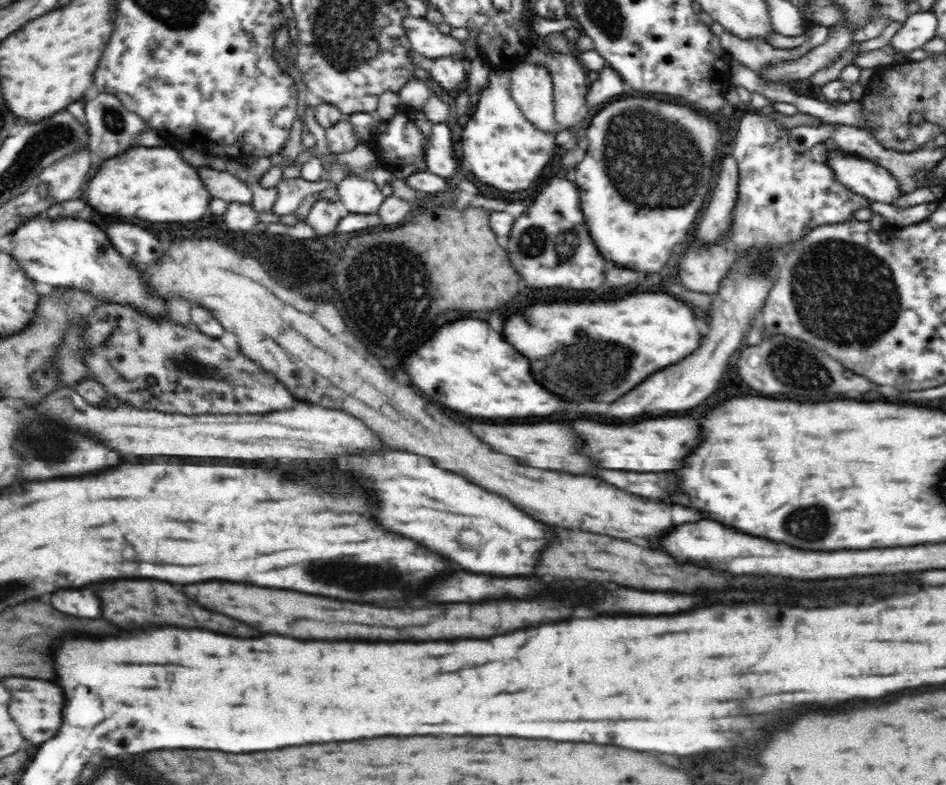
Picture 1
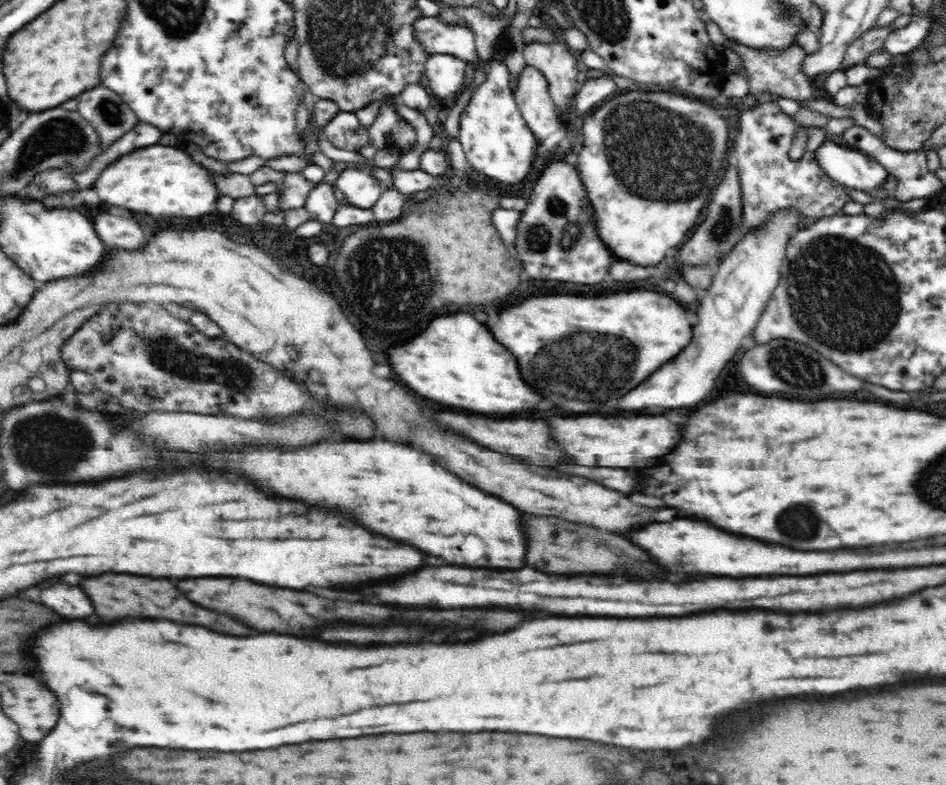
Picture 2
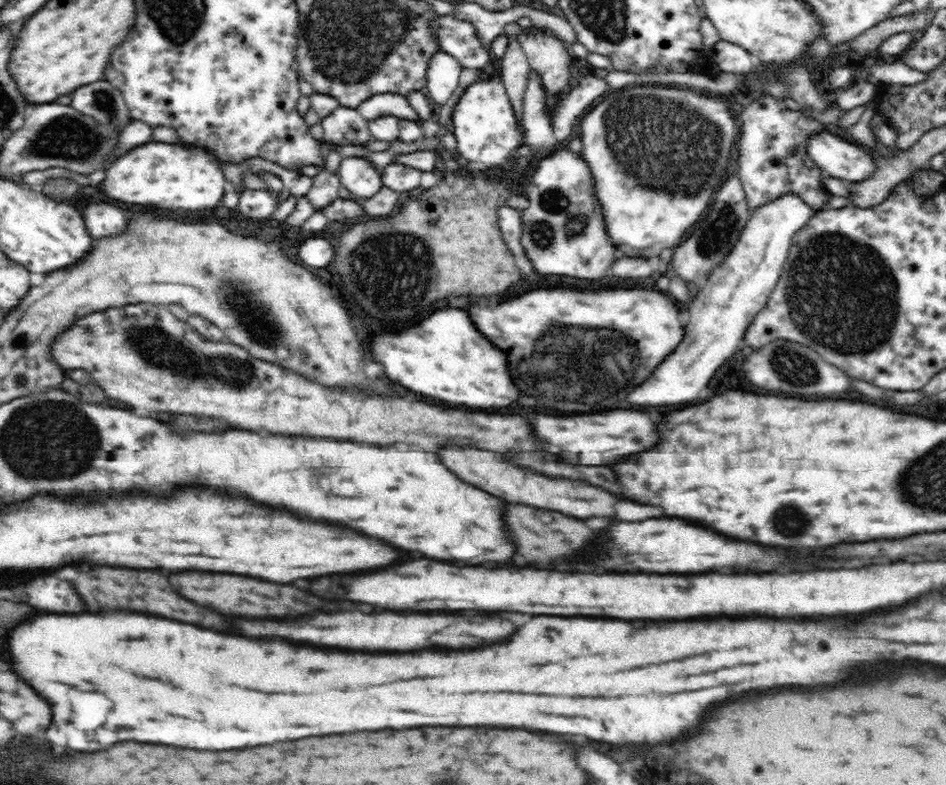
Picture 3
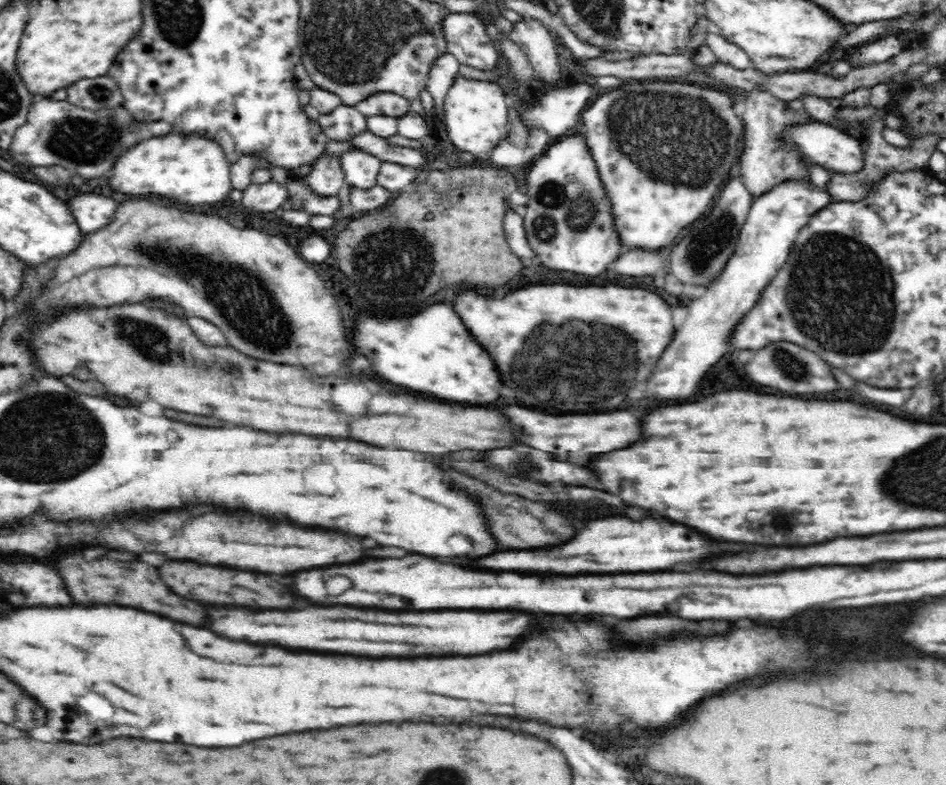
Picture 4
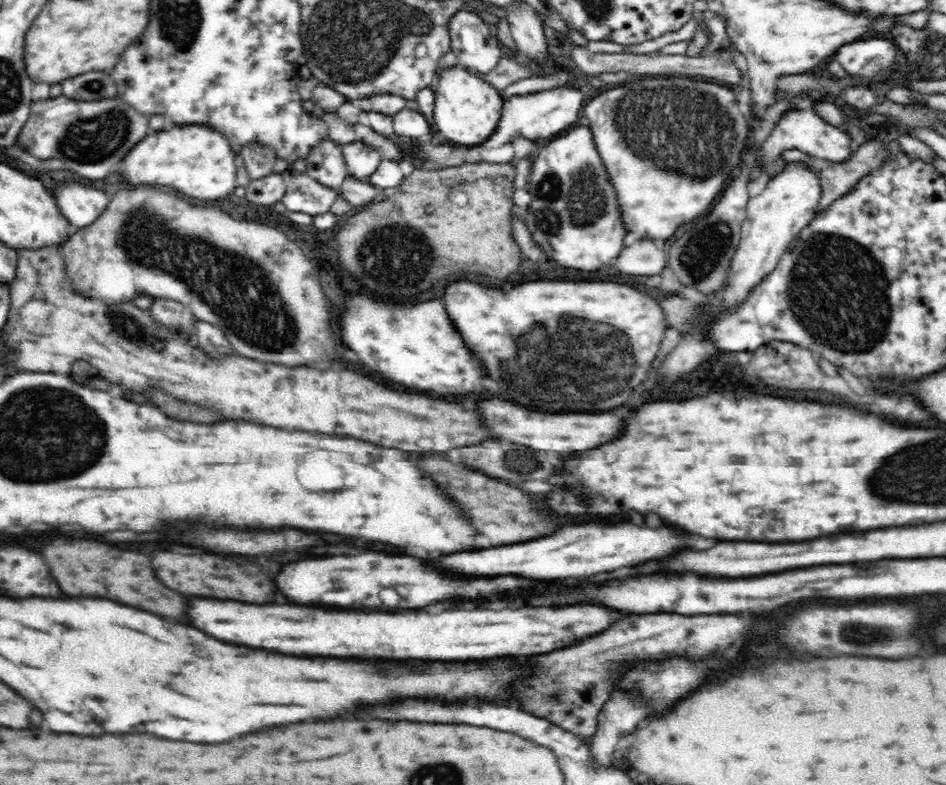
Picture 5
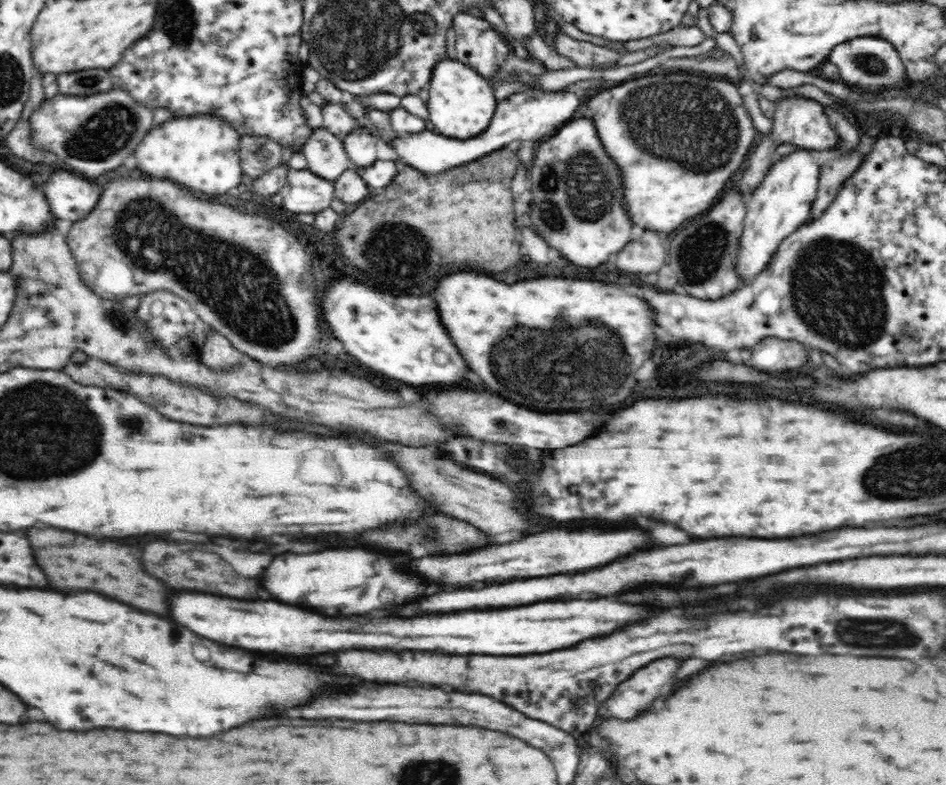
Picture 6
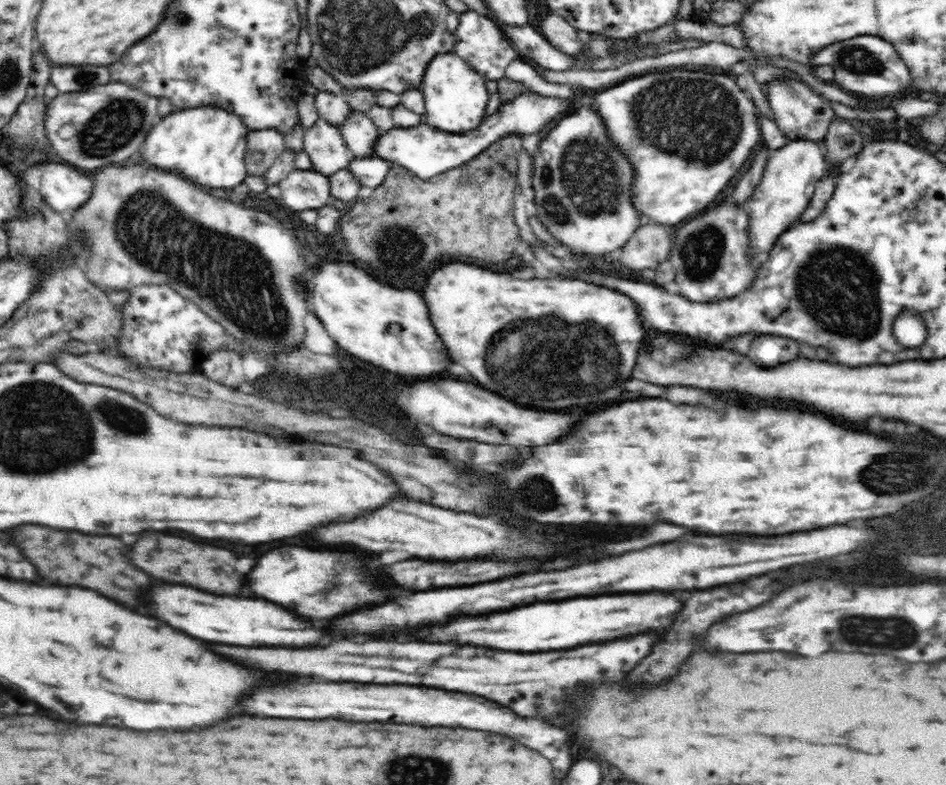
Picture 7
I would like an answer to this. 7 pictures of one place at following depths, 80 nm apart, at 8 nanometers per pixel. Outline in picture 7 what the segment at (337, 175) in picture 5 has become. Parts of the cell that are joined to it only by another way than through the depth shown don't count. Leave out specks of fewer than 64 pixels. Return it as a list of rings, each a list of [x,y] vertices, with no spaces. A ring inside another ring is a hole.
[[[321,117],[305,131],[303,136],[303,151],[312,161],[312,170],[327,177],[332,172],[346,169],[350,164],[346,148],[347,144],[340,128],[328,124]]]

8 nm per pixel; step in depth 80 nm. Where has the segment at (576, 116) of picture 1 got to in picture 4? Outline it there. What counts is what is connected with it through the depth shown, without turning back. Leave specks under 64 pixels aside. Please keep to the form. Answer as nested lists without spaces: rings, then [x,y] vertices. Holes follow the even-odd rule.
[[[524,18],[524,21],[513,24],[509,38],[528,57],[538,83],[543,86],[558,86],[558,82],[562,80],[562,68],[558,59],[558,47],[550,36],[550,30],[546,29],[538,19]]]

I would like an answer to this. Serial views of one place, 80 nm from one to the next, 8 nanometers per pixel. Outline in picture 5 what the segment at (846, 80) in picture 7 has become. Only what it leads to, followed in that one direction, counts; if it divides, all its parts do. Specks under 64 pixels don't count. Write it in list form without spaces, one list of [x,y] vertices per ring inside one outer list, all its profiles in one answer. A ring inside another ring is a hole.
[[[874,36],[844,44],[833,56],[846,69],[846,74],[860,79],[875,79],[888,69],[896,70],[897,54],[894,41]]]

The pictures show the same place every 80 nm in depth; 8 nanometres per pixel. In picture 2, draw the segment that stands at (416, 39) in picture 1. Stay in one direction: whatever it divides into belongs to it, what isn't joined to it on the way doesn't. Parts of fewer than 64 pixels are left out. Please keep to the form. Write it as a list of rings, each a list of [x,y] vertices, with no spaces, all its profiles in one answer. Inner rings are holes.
[[[422,16],[412,26],[420,43],[431,55],[452,55],[466,61],[466,64],[480,62],[475,36],[468,25],[440,22],[435,16]]]

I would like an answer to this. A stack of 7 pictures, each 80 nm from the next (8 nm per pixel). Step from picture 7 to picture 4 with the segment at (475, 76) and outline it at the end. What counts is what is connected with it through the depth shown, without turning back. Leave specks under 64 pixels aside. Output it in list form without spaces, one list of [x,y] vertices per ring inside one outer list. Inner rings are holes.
[[[462,76],[453,77],[443,96],[444,116],[448,126],[448,137],[461,152],[486,152],[490,154],[498,144],[505,142],[509,98],[505,87],[491,81],[466,80]]]

